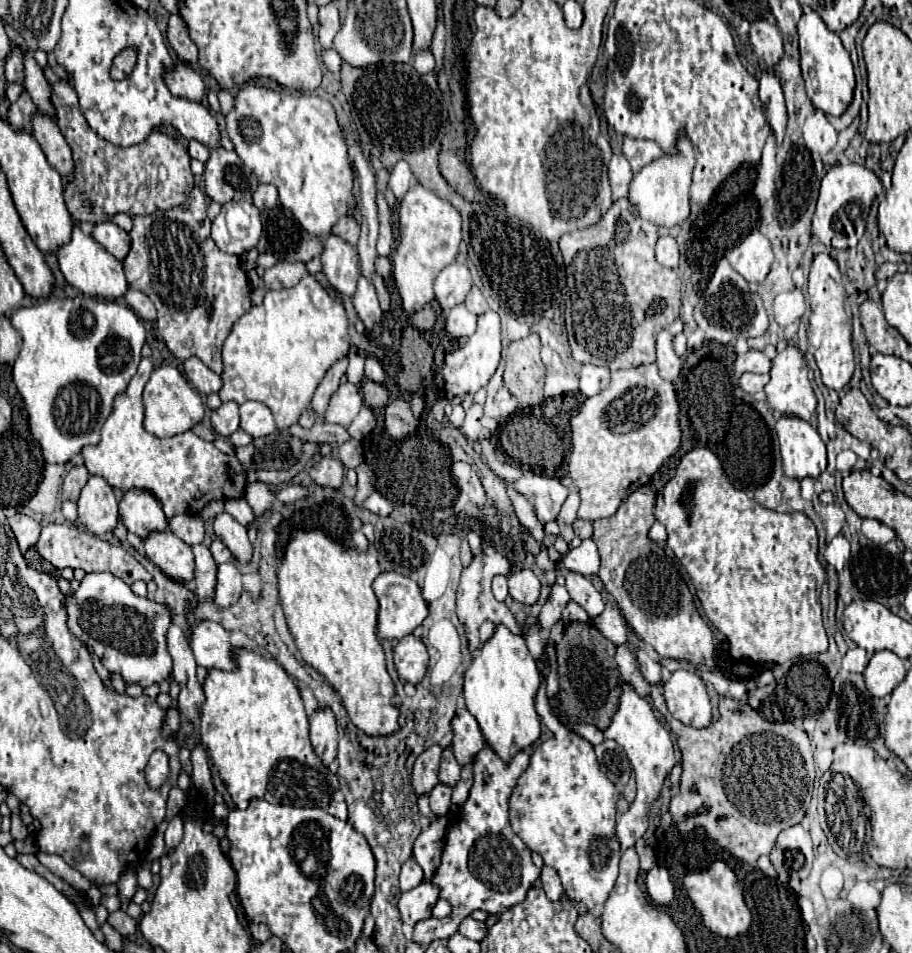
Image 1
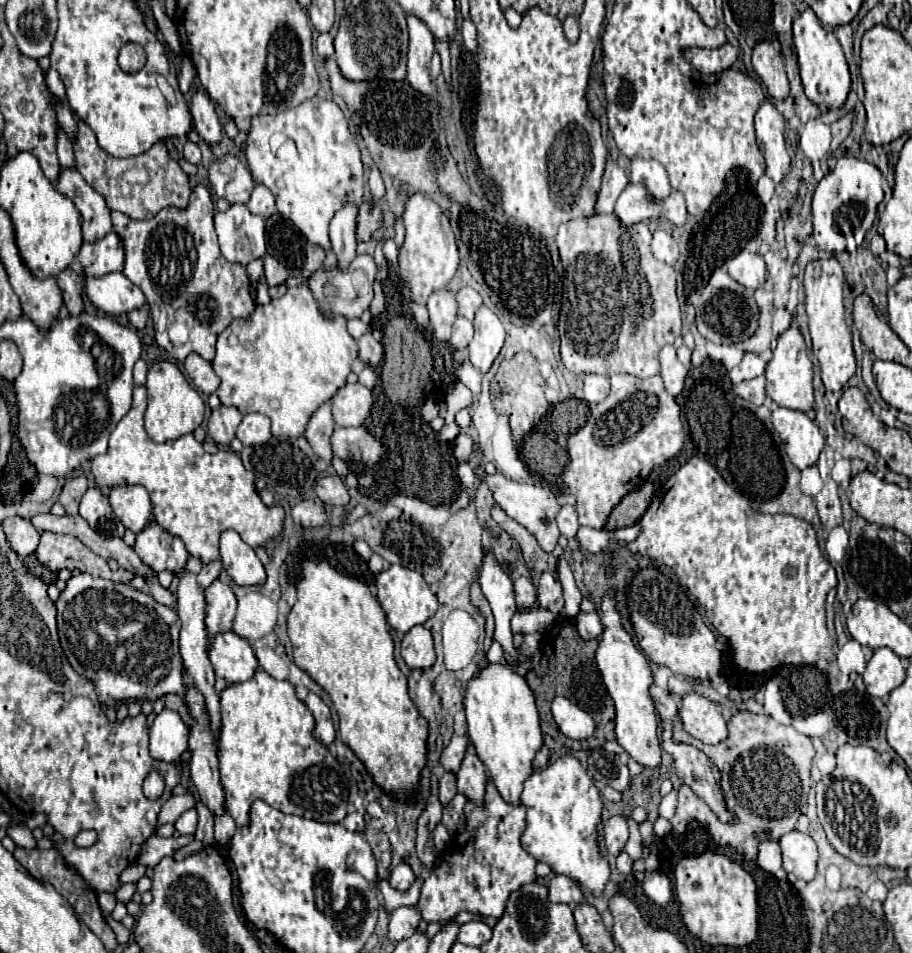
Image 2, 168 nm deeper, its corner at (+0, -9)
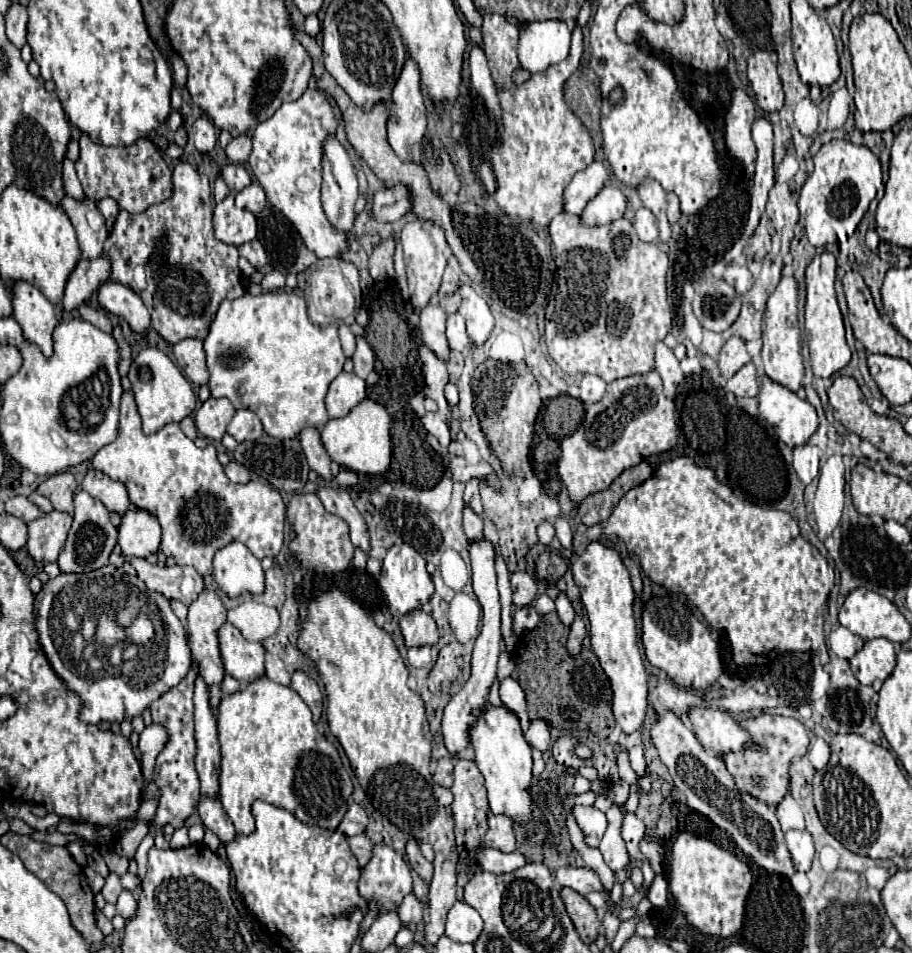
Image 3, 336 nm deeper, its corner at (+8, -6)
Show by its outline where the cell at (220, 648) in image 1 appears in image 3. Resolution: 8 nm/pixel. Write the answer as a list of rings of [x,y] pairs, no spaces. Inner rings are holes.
[[[231,622],[221,626],[221,656],[227,674],[239,682],[255,682],[265,674],[263,644],[245,640]]]

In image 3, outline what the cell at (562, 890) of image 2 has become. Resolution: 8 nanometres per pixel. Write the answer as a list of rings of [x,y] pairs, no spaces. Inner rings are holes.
[[[561,868],[557,870],[555,880],[559,886],[569,886],[579,894],[587,894],[591,890],[597,890],[597,892],[603,890],[599,874],[591,868]]]

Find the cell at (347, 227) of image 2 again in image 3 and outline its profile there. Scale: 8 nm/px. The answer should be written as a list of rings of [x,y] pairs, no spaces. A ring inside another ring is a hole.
[[[327,136],[323,142],[323,186],[321,186],[321,202],[329,222],[339,230],[351,230],[355,222],[355,200],[357,194],[357,178],[347,150],[339,144],[337,138]]]

